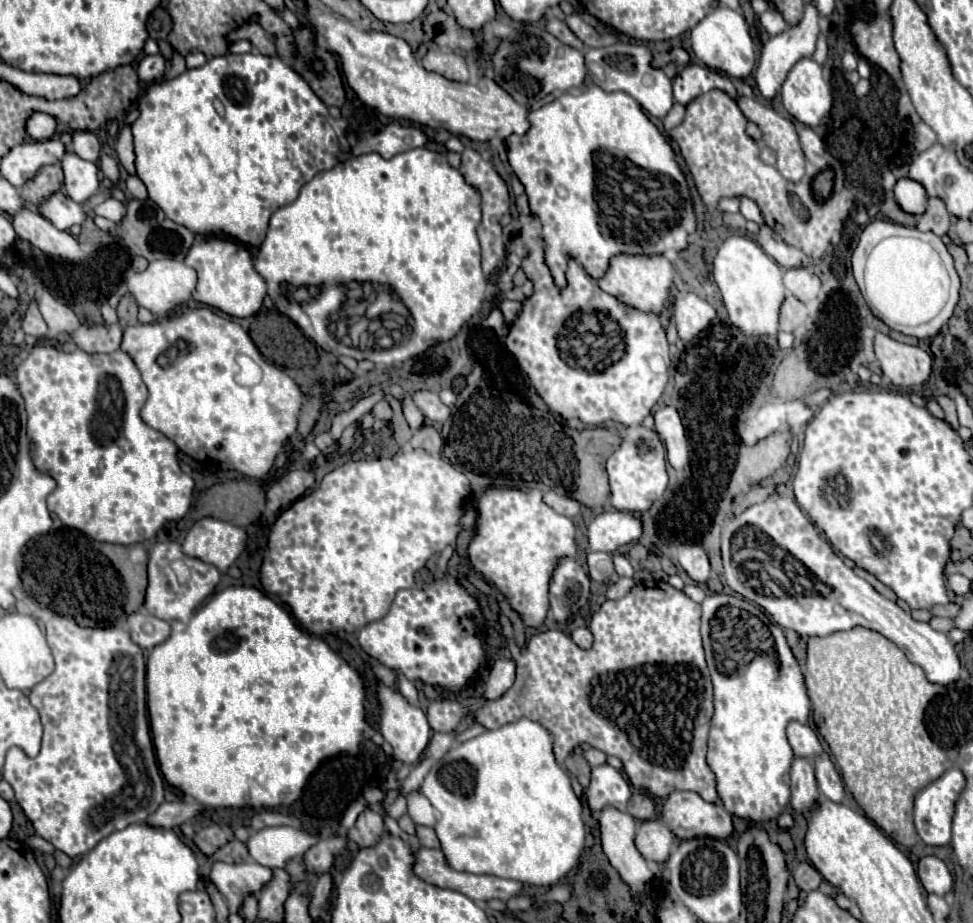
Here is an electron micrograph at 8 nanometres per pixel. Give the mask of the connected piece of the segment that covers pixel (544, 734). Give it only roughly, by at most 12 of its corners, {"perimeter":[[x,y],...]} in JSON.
{"perimeter":[[523,717],[451,747],[419,791],[449,867],[541,887],[583,805]]}

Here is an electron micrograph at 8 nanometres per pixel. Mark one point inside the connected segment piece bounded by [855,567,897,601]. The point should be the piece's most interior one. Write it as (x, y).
(879, 587)

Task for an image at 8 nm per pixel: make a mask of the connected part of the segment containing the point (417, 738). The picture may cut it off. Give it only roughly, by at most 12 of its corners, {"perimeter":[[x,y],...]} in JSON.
{"perimeter":[[379,685],[379,731],[405,765],[421,759],[431,727],[395,687]]}

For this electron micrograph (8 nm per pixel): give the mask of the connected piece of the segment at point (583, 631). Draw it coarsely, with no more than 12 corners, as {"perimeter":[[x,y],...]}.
{"perimeter":[[587,627],[575,629],[573,639],[581,649],[593,645],[593,635]]}

